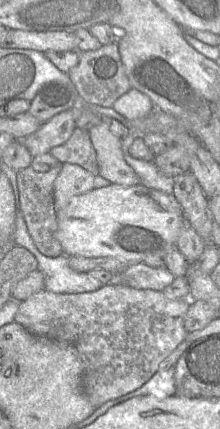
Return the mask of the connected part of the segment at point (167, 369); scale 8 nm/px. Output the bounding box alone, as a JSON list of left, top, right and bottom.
[120,341,191,402]

